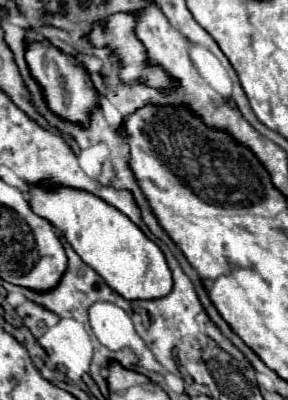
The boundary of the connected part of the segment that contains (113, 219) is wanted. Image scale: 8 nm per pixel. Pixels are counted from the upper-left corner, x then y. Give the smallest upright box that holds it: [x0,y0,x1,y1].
[29,188,173,300]

